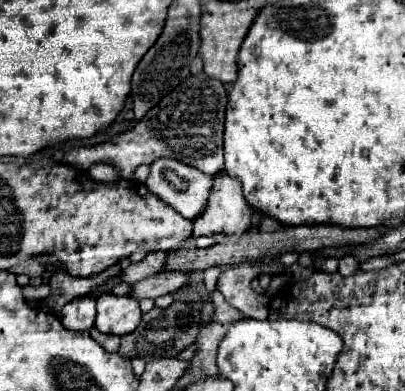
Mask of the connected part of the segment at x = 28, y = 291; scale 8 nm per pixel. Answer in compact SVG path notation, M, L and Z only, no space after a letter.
M23 286L23 298L25 300L43 300L49 296L49 286Z

